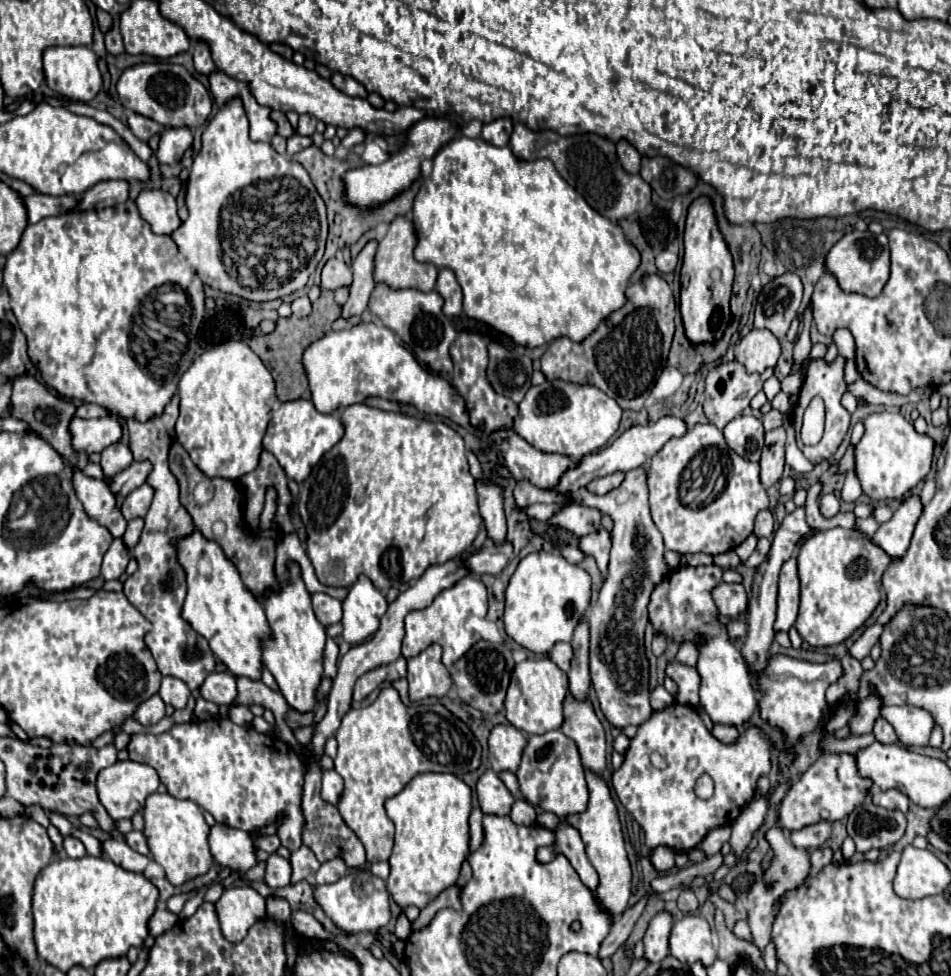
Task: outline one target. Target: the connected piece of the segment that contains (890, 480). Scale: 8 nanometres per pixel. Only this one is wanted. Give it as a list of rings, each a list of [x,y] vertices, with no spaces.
[[[872,413],[866,417],[864,427],[864,437],[856,445],[856,475],[862,491],[878,503],[902,499],[930,473],[934,439],[916,433],[912,421],[904,419],[900,413]]]

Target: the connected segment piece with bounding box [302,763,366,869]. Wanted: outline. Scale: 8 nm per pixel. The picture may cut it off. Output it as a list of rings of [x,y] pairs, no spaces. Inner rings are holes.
[[[312,763],[308,767],[308,773],[304,777],[304,789],[302,789],[302,815],[304,815],[304,829],[302,829],[302,843],[312,849],[312,853],[316,855],[316,859],[320,863],[330,861],[334,857],[342,857],[344,863],[352,869],[364,867],[366,865],[366,853],[364,853],[364,845],[360,843],[360,839],[356,837],[356,833],[352,833],[352,829],[344,823],[344,819],[340,817],[336,805],[324,801],[320,797],[320,777],[322,777],[322,767],[320,763]]]

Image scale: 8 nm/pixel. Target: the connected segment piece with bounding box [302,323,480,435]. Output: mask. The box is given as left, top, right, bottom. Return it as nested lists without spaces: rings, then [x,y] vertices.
[[[358,323],[350,329],[326,333],[306,347],[302,365],[312,391],[312,403],[320,413],[334,415],[368,397],[382,397],[402,405],[414,405],[418,411],[428,415],[446,417],[474,435],[480,435],[470,427],[464,401],[454,393],[452,385],[422,367],[416,357],[396,341],[396,335],[380,323]]]

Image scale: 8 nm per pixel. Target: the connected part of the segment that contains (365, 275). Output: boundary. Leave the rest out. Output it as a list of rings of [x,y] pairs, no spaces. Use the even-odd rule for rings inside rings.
[[[372,239],[364,245],[364,249],[358,253],[358,257],[352,263],[354,281],[350,285],[350,297],[342,307],[342,317],[348,319],[350,315],[360,315],[370,299],[370,293],[376,285],[374,281],[374,255],[376,255],[378,241]]]

